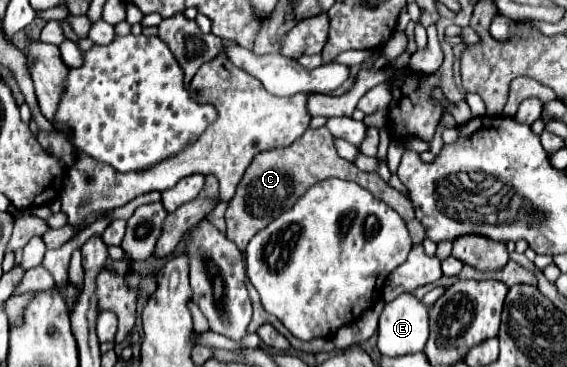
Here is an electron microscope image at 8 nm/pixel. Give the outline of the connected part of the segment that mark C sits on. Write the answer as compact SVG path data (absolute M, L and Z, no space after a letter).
M323 126L323 128L317 128L317 130L309 128L303 136L299 136L287 148L265 150L265 152L259 152L253 158L253 162L249 164L241 182L237 184L237 192L231 198L231 202L227 206L227 212L225 212L227 238L231 242L235 242L237 248L243 252L247 242L259 230L263 230L271 220L275 220L285 210L289 210L305 194L305 190L309 190L313 184L317 184L321 180L327 180L327 178L341 178L341 180L357 182L361 188L369 190L375 198L379 198L381 202L387 202L387 206L391 206L405 222L415 218L411 200L405 198L395 188L391 188L389 184L385 184L379 174L375 174L375 172L365 174L365 172L357 170L355 164L339 158L337 150L335 150L335 144L333 144L333 136Z

